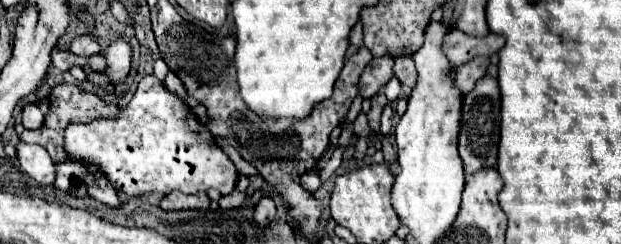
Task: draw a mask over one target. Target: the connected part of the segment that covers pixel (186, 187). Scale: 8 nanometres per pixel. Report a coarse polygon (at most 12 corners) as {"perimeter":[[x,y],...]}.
{"perimeter":[[155,74],[117,118],[69,124],[71,160],[127,196],[215,188],[235,164]]}

